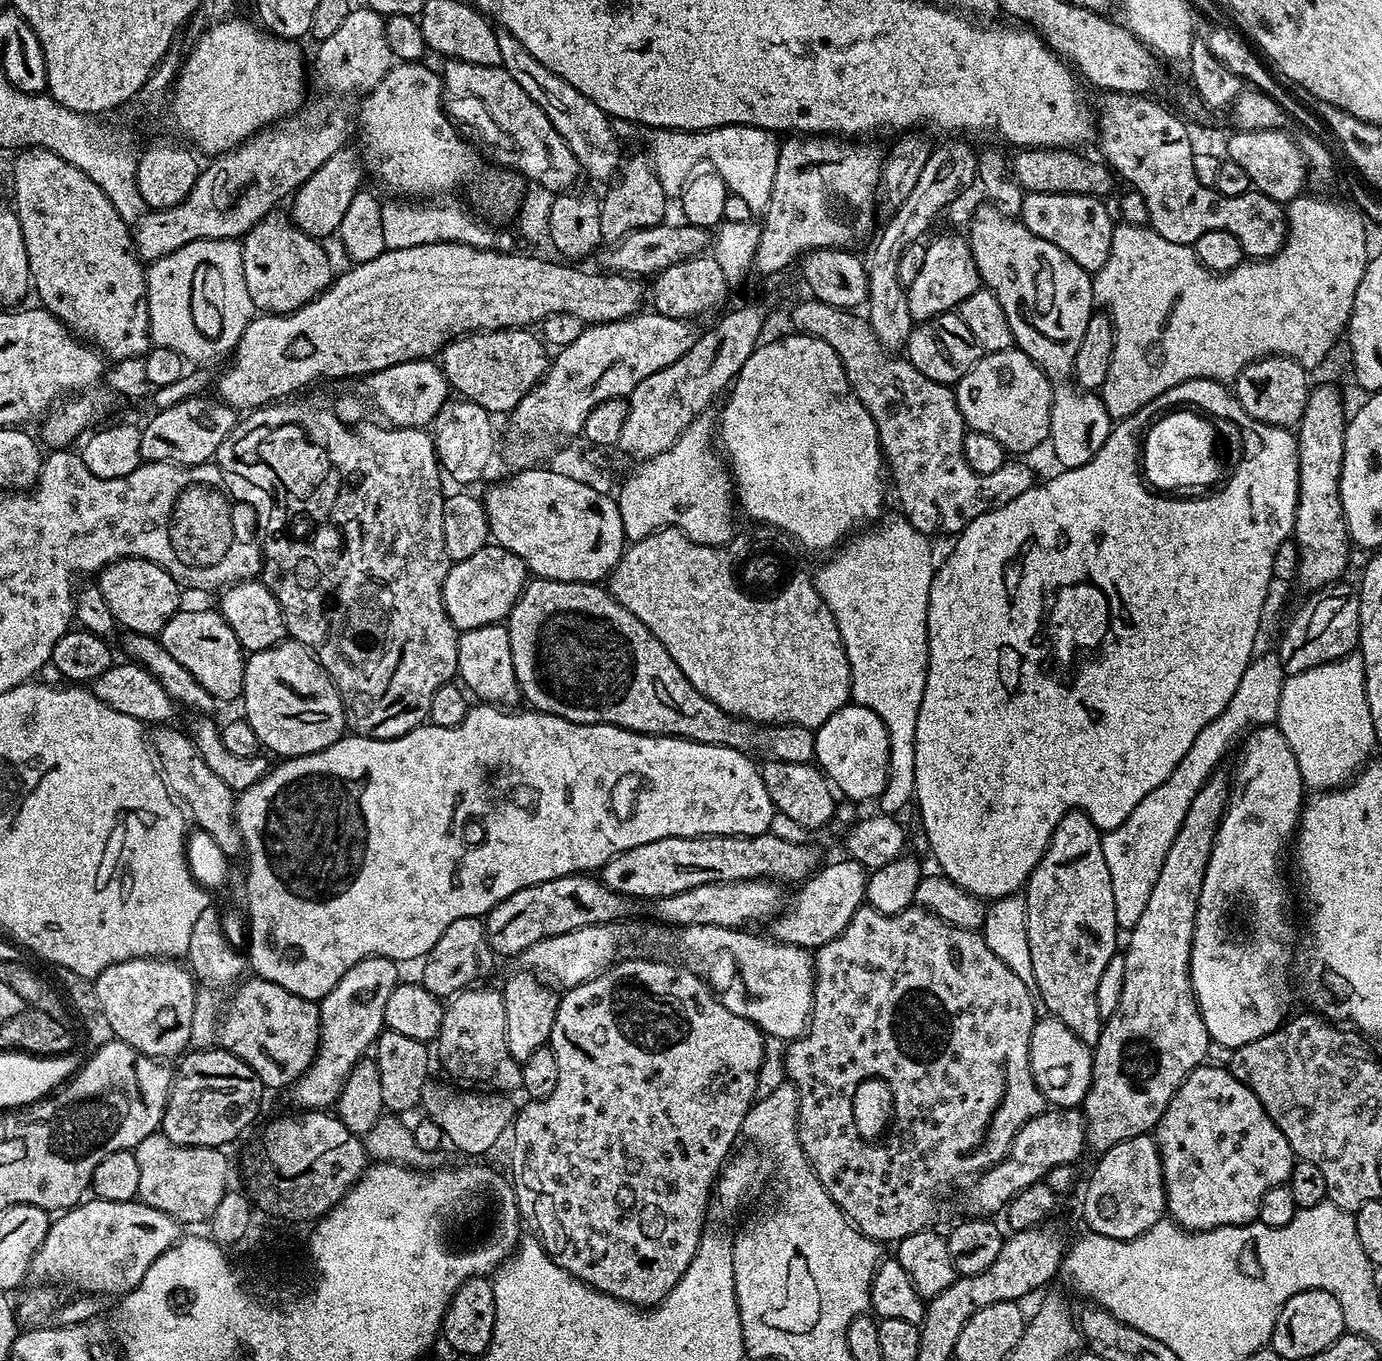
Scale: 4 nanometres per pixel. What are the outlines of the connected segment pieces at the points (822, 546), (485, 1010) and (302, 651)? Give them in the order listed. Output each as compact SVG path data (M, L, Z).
M803 334L791 335L784 336L781 340L772 340L769 344L761 343L752 351L750 358L746 358L746 366L742 366L742 370L730 385L730 391L727 393L728 401L725 402L724 409L720 412L720 420L718 416L718 444L732 474L735 499L738 501L739 507L740 504L744 507L745 514L752 520L761 520L764 523L761 525L780 529L795 543L797 540L802 547L809 548L812 552L825 551L824 553L827 553L829 550L835 549L849 534L855 533L858 526L881 519L880 511L884 508L886 461L884 451L880 448L874 418L870 418L866 406L862 406L862 402L858 402L858 398L852 393L852 387L846 378L846 370L838 358L838 354L834 354L834 346L830 346L830 342L822 342L822 338Z
M469 986L447 1001L442 1026L434 1041L434 1056L453 1076L451 1079L465 1089L512 1094L520 1088L522 1070L521 1061L510 1054L506 1038L504 994L497 989L495 992L492 988L480 987Z
M287 638L270 649L251 653L244 662L244 700L243 719L254 726L254 734L258 734L261 745L269 753L277 752L277 757L291 758L321 752L338 742L346 732L344 703L336 683L328 677L327 670L316 660L305 644Z

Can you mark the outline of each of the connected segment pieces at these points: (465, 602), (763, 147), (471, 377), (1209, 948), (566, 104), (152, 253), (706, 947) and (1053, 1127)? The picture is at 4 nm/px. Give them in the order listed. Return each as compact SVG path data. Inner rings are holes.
M489 542L471 558L462 558L449 567L446 582L442 586L446 614L460 632L507 621L514 602L518 602L529 579L528 568L522 558L518 558L518 554L506 550L501 544Z
M731 124L721 128L708 128L704 132L680 132L676 128L657 128L649 131L647 135L646 155L652 162L652 168L656 171L658 182L662 182L665 196L669 198L679 197L680 193L684 191L684 185L692 179L697 169L701 166L707 166L722 178L722 182L728 187L731 195L747 202L754 214L762 214L768 209L770 190L774 190L774 170L778 170L778 154L780 153L780 144L773 133L764 128Z
M503 328L457 336L439 353L438 363L453 393L485 408L491 414L510 414L548 372L550 352L535 331L528 328Z
M1253 727L1243 740L1239 745L1236 773L1230 776L1228 805L1220 819L1206 874L1202 878L1190 950L1190 978L1196 1005L1200 1008L1202 1022L1206 1024L1209 1041L1213 1045L1221 1044L1225 1050L1241 1048L1246 1042L1254 1042L1276 1031L1289 1015L1292 988L1284 981L1284 971L1292 960L1296 928L1288 921L1288 884L1280 873L1280 863L1284 860L1284 851L1287 848L1289 851L1293 843L1300 822L1300 809L1306 799L1304 779L1298 770L1294 750L1290 750L1290 742L1286 742L1279 728Z
M497 27L496 37L498 50L502 54L500 67L508 71L510 78L514 78L514 82L518 82L518 86L522 86L522 90L526 90L526 94L538 102L538 106L542 106L546 118L550 118L554 130L562 134L581 169L585 173L589 172L596 180L611 181L621 167L622 155L620 140L612 129L610 117L601 108L594 106L586 94L574 90L566 78L558 78L554 70L546 70L546 66L542 66L542 62L538 62L538 58L534 58L534 54L530 54L530 50L526 50L526 46L522 46L522 42L518 42L518 38L511 36L506 29Z
M309 103L307 107L303 109L302 114L297 115L295 118L289 118L283 121L279 126L269 126L265 128L264 131L256 133L251 140L232 149L231 152L226 152L215 157L215 159L211 161L212 165L210 165L209 168L205 167L203 171L201 171L199 178L194 182L194 190L190 190L190 194L180 202L178 206L174 206L173 208L162 208L159 210L148 210L134 228L134 247L141 261L151 262L158 258L162 258L163 256L169 256L174 250L178 250L182 246L186 246L195 240L240 240L258 223L258 221L269 216L274 210L279 209L281 207L279 204L282 203L284 199L285 203L285 201L295 193L296 189L302 187L306 180L310 178L327 159L331 158L336 151L349 143L348 135L350 135L351 132L353 135L354 132L353 117L352 120L348 117L348 112L342 105L336 104L332 109L328 109L323 108L320 104L311 104L312 103Z
M691 924L685 928L677 927L673 936L668 936L664 944L672 948L677 961L689 968L697 976L706 977L709 988L716 997L734 1014L757 1024L765 1037L777 1036L783 1042L791 1042L803 1036L808 1018L812 1014L812 982L814 979L814 956L809 949L799 948L793 944L781 944L771 938L763 940L755 936L755 931L722 926L698 926Z
M1049 1107L1023 1124L1018 1134L1014 1134L1014 1142L1008 1153L993 1168L975 1177L971 1185L972 1204L980 1214L1003 1213L1014 1194L1026 1190L1026 1186L1041 1183L1048 1172L1054 1170L1054 1166L1075 1165L1083 1152L1086 1152L1083 1115L1076 1108Z

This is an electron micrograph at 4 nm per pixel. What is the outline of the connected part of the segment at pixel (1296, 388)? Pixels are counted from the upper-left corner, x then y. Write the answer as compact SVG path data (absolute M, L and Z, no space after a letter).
M1264 356L1253 364L1246 365L1238 373L1234 381L1234 395L1242 410L1250 414L1250 418L1270 426L1295 429L1306 410L1310 391L1308 376L1306 369L1290 358Z

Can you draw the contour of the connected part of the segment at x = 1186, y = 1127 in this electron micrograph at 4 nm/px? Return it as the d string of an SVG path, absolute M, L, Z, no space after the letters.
M1212 1062L1201 1064L1184 1079L1182 1086L1174 1094L1174 1098L1170 1098L1170 1106L1166 1106L1166 1114L1162 1114L1162 1118L1156 1123L1154 1139L1160 1151L1162 1174L1164 1175L1164 1193L1166 1194L1164 1207L1172 1223L1180 1225L1187 1232L1205 1232L1231 1224L1253 1223L1258 1217L1258 1206L1262 1202L1262 1194L1266 1194L1266 1190L1277 1188L1279 1184L1287 1184L1292 1173L1294 1153L1290 1142L1286 1142L1286 1134L1282 1134L1282 1130L1278 1130L1278 1126L1274 1126L1270 1114L1266 1114L1262 1102L1258 1102L1254 1090L1250 1090L1250 1086L1238 1082L1238 1078L1234 1078L1234 1074L1227 1067L1215 1068Z

